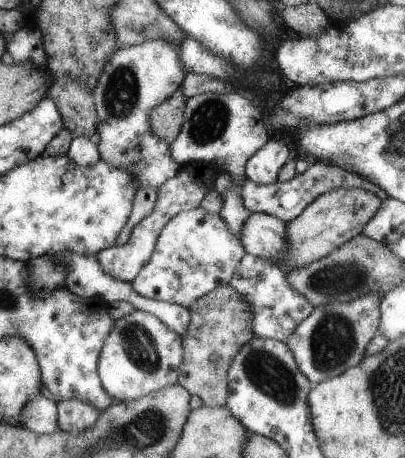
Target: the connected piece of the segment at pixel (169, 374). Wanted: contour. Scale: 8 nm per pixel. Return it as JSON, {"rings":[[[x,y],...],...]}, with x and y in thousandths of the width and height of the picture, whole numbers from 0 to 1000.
{"rings":[[[331,675],[319,688],[281,701],[277,723],[267,727],[244,777],[242,821],[249,825],[262,858],[284,876],[343,871],[365,858],[393,854],[440,834],[440,823],[444,823],[442,799],[454,784],[449,758],[449,736],[435,723],[402,710],[402,703],[380,688]]]}

